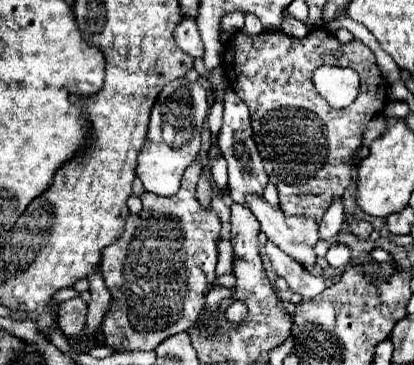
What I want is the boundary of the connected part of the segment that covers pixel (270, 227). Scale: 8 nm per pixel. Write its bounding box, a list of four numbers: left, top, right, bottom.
[250,199,318,267]

